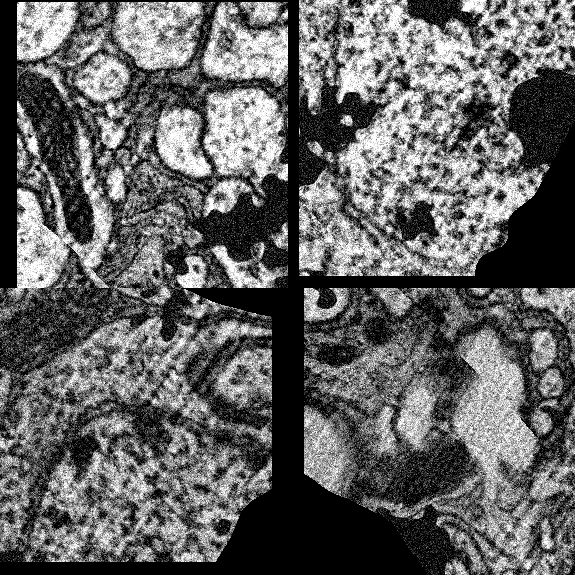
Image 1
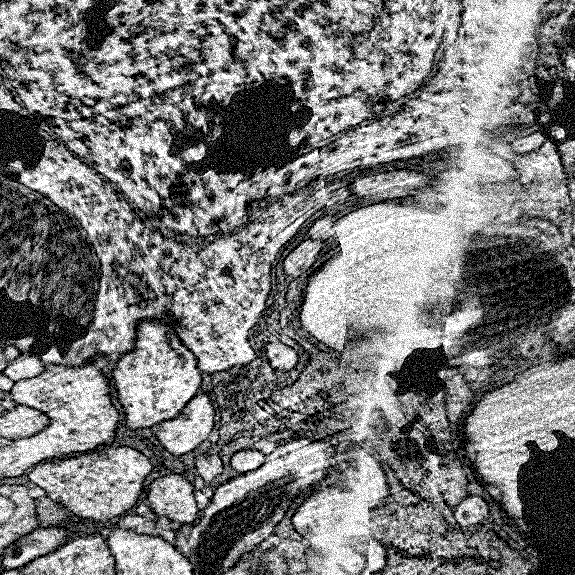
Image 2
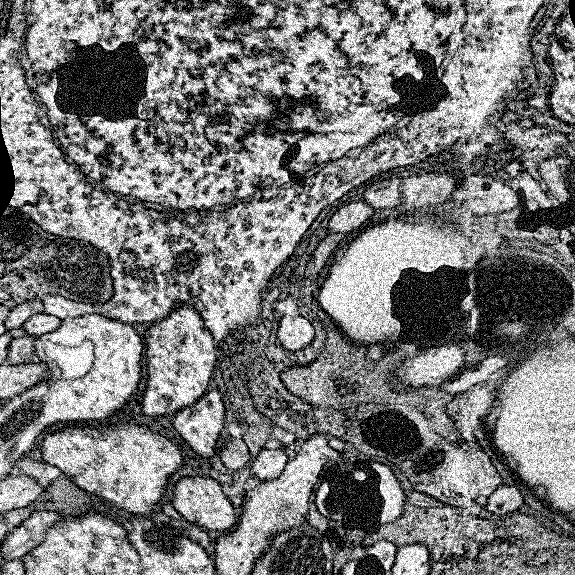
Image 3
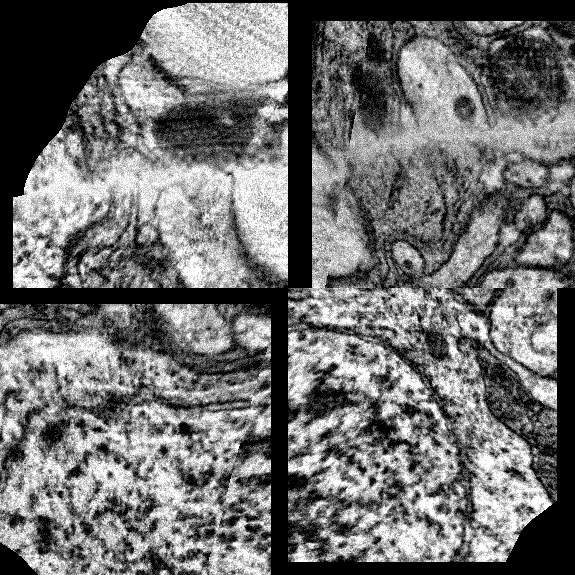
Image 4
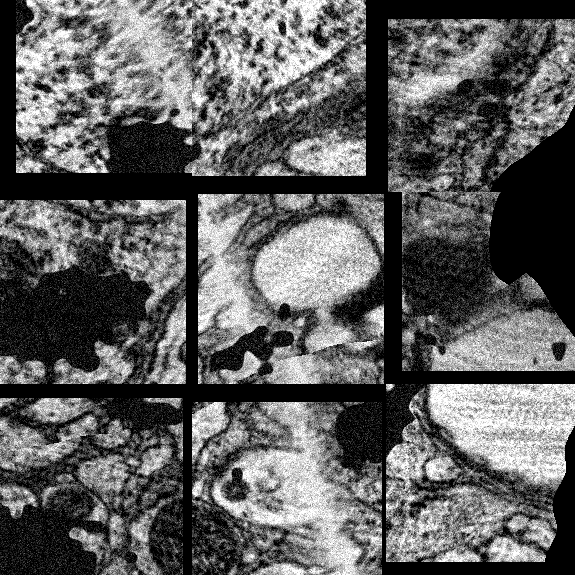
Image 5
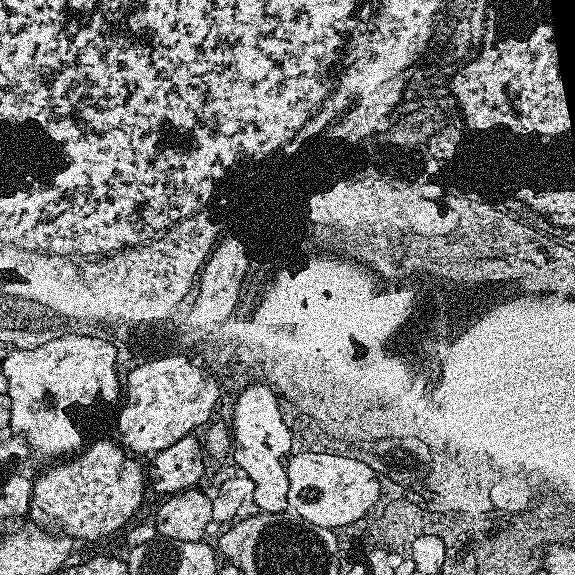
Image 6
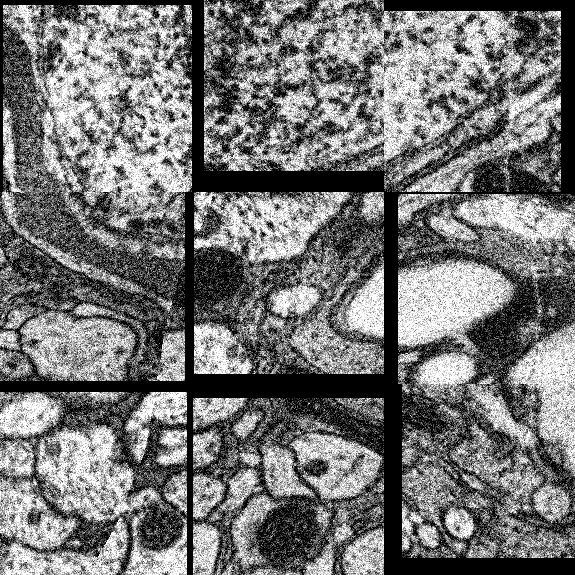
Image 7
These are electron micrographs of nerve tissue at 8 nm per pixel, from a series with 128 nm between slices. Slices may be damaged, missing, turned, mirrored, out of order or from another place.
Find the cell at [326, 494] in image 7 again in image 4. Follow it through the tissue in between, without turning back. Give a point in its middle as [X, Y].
[435, 82]

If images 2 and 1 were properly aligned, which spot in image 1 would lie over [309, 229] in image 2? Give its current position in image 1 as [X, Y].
[562, 372]

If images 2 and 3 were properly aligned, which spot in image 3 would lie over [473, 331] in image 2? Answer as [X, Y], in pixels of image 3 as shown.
[494, 336]

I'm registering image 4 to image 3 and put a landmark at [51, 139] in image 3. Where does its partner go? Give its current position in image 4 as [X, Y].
[465, 509]

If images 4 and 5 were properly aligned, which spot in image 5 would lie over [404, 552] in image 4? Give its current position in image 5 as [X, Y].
[25, 50]

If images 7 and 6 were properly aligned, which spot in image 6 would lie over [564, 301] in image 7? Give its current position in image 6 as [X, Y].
[465, 287]

